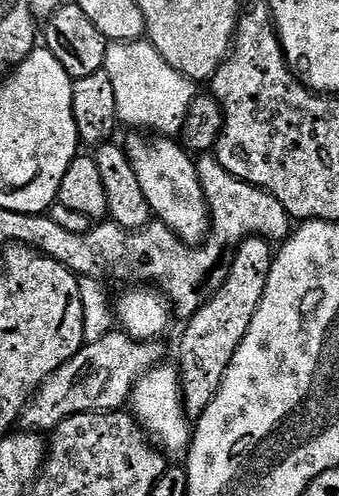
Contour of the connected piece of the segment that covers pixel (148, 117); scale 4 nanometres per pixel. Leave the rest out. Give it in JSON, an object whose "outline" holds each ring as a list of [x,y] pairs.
{"outline":[[[145,38],[127,43],[107,42],[104,69],[112,81],[118,118],[123,124],[126,122],[130,129],[145,129],[163,137],[181,136],[188,105],[192,105],[196,94],[193,79],[176,73]]]}

